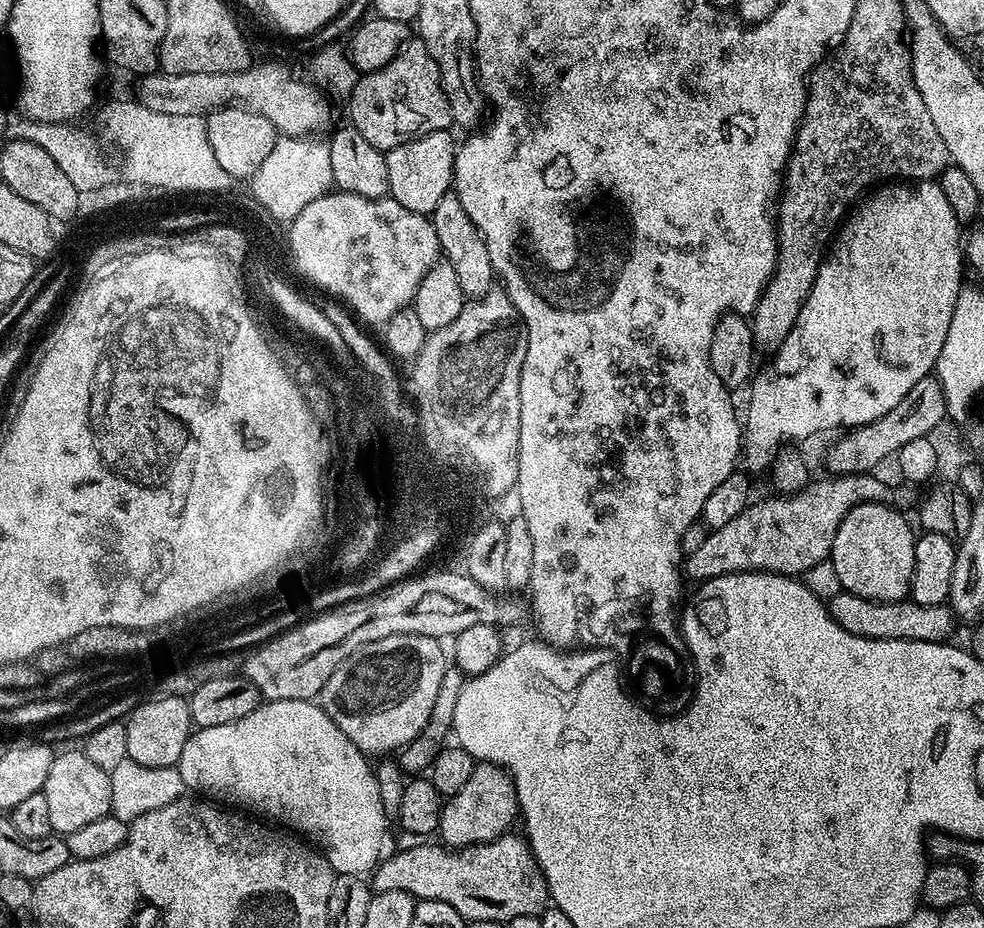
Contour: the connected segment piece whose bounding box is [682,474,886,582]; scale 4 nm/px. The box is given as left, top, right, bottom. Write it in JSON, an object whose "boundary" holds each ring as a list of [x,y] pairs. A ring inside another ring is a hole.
{"boundary":[[[861,474],[859,476],[832,476],[828,480],[809,483],[801,492],[788,495],[776,494],[773,500],[760,500],[749,503],[738,514],[726,522],[726,526],[713,528],[709,531],[706,542],[698,546],[698,550],[687,553],[682,564],[682,572],[695,582],[713,580],[724,576],[727,572],[781,572],[784,576],[796,576],[816,568],[827,561],[832,554],[834,534],[838,534],[838,526],[842,526],[842,518],[850,514],[850,510],[859,504],[885,503],[884,484],[876,474]]]}

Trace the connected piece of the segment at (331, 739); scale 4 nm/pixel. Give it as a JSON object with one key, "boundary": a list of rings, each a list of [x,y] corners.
{"boundary":[[[273,700],[261,703],[254,714],[246,714],[238,722],[196,728],[178,767],[185,789],[193,788],[201,797],[259,814],[303,834],[326,857],[333,872],[364,876],[394,851],[388,829],[390,812],[384,807],[368,760],[319,703]]]}

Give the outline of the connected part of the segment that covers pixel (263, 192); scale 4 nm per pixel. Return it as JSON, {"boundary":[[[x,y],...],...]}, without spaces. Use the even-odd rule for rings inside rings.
{"boundary":[[[281,135],[266,162],[262,162],[250,177],[251,199],[256,200],[277,222],[291,222],[298,213],[306,210],[306,206],[310,206],[310,202],[333,191],[328,145],[312,139],[316,138]]]}

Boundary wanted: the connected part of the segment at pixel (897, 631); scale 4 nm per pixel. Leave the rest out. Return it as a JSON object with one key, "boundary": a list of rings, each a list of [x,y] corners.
{"boundary":[[[837,591],[837,596],[830,600],[830,611],[840,621],[846,630],[852,634],[865,636],[871,640],[921,640],[922,642],[934,642],[942,644],[953,639],[952,631],[956,628],[958,617],[947,603],[935,604],[934,606],[922,606],[915,604],[910,598],[902,600],[871,600],[862,598],[853,592]]]}

